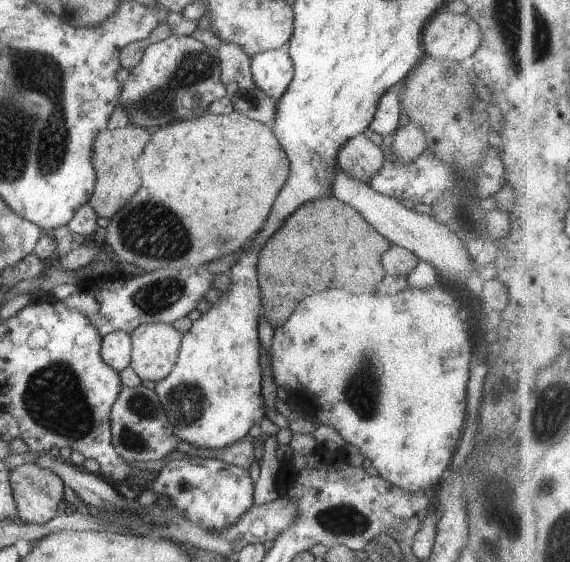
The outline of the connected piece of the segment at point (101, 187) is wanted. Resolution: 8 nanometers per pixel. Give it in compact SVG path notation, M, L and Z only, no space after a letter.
M129 122L125 127L105 128L92 145L91 163L96 173L96 182L88 204L95 210L98 217L111 219L117 211L123 209L123 205L135 195L141 187L141 178L138 174L137 161L147 142L151 139L152 130L137 127Z

